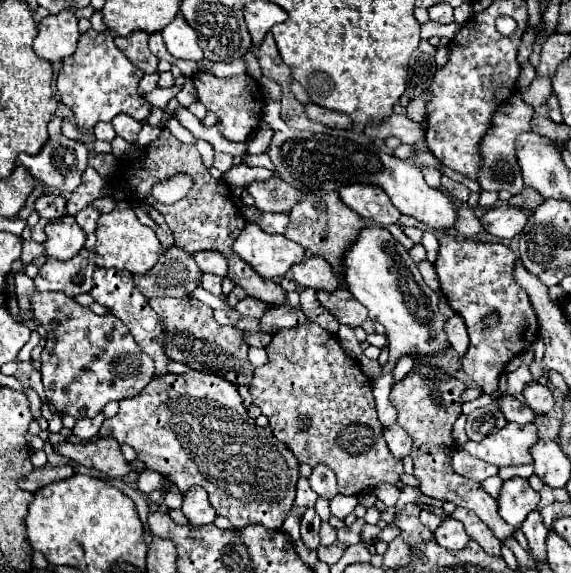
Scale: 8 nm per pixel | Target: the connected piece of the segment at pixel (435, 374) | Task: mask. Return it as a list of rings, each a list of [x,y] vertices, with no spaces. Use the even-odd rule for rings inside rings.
[[[416,360],[414,368],[416,372],[410,370],[406,378],[402,378],[392,386],[390,402],[398,410],[398,424],[410,434],[414,442],[412,444],[414,476],[420,480],[422,494],[438,500],[450,500],[456,506],[474,510],[480,516],[480,520],[484,520],[500,540],[504,540],[506,536],[512,536],[514,528],[510,524],[504,524],[504,520],[500,520],[500,514],[496,512],[496,500],[488,496],[484,488],[480,488],[480,482],[468,480],[466,476],[452,472],[452,466],[450,466],[452,448],[456,448],[452,438],[452,426],[456,418],[462,414],[462,394],[468,386],[452,378],[440,368],[422,364],[422,360]]]

